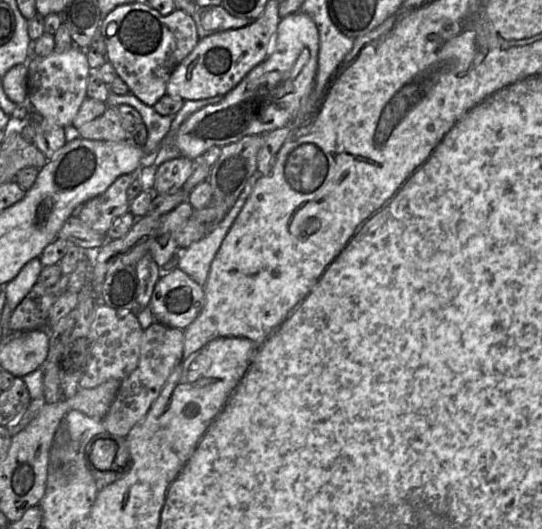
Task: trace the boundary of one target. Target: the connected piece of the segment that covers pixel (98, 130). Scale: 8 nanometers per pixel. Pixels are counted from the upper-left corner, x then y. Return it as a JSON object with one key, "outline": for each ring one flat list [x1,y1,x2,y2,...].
{"outline":[[108,107,101,116,82,125,78,132,81,138,89,140,127,140,127,132,122,127,120,116,114,107]]}

